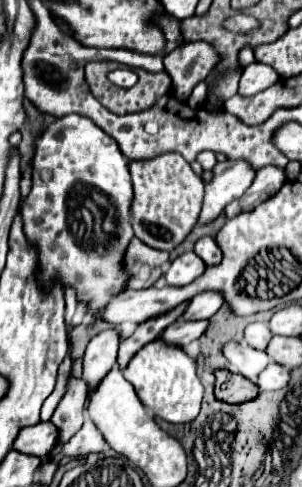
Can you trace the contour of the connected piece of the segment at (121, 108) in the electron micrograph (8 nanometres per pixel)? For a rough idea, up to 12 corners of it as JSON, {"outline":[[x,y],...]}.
{"outline":[[113,60],[87,62],[85,80],[113,114],[151,108],[171,90],[171,76],[137,68],[139,82],[119,88]]}

